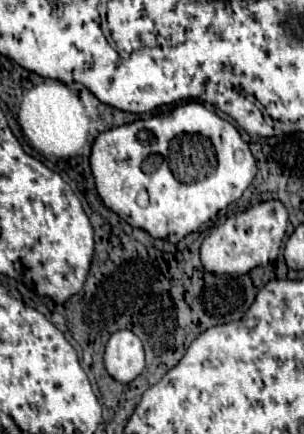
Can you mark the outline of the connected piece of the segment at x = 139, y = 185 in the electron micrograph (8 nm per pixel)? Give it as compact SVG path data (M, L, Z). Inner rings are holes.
M199 102L181 104L171 112L171 116L135 120L131 124L123 124L107 132L101 132L93 142L89 162L103 204L111 208L115 214L119 214L127 224L143 228L153 238L163 238L171 244L177 244L187 234L195 232L221 208L227 208L229 204L237 202L255 178L255 158L249 146L241 140L237 128L231 122L219 118L215 112L207 110ZM141 190L149 194L149 204L145 208L137 204L137 194Z

